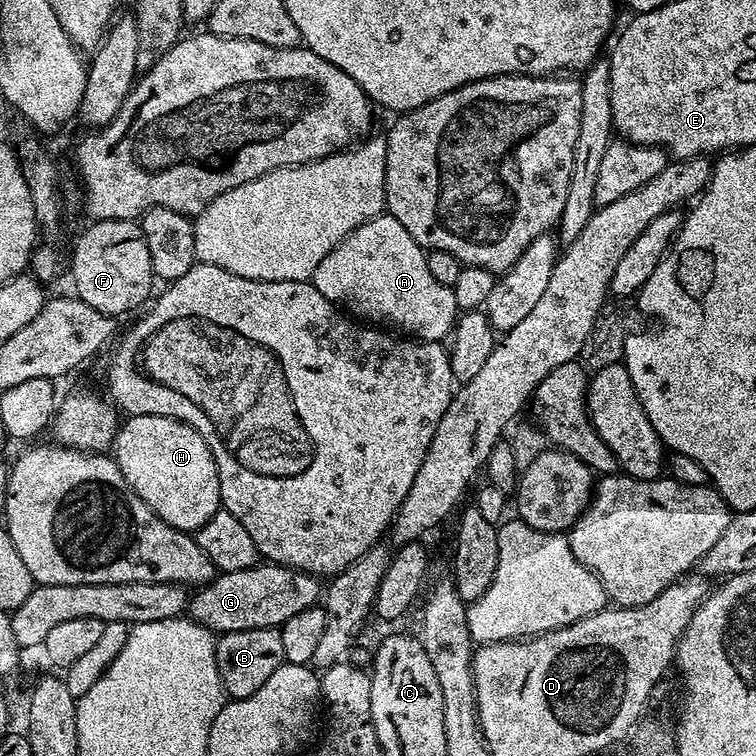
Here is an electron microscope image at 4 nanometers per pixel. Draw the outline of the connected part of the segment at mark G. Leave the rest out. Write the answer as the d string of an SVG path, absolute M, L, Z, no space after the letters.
M260 562L254 568L213 575L207 584L191 593L186 612L197 624L209 628L213 634L250 630L256 628L256 620L273 620L279 626L285 623L280 608L288 600L286 596L272 596L276 590L282 594L286 590L288 594L288 574L284 574L284 565Z

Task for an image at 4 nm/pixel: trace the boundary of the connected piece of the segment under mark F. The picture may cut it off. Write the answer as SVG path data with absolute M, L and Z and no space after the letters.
M97 220L89 225L72 248L75 295L86 302L86 306L92 306L102 314L123 317L123 312L138 307L144 299L147 301L153 295L150 252L146 250L139 227L131 220Z

